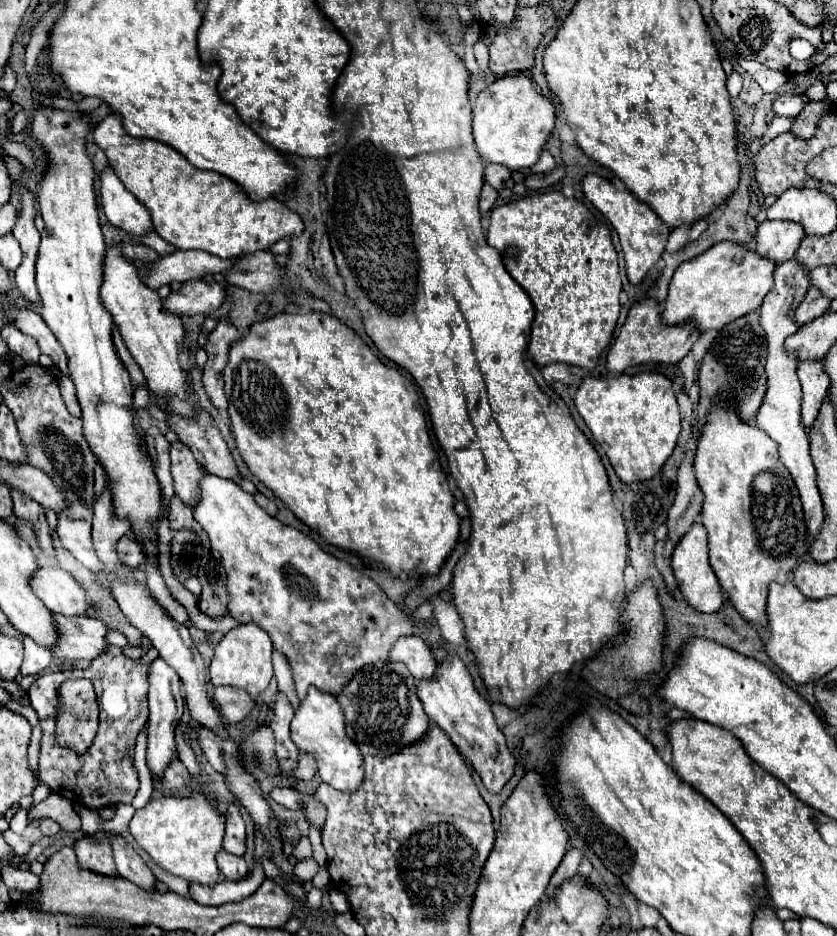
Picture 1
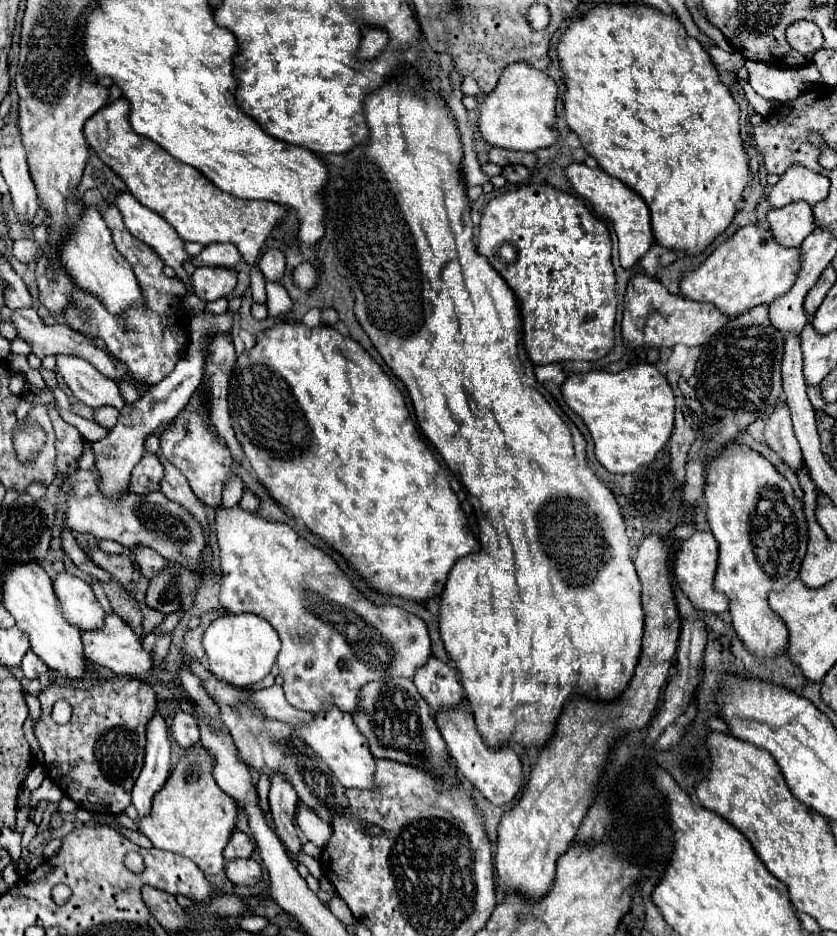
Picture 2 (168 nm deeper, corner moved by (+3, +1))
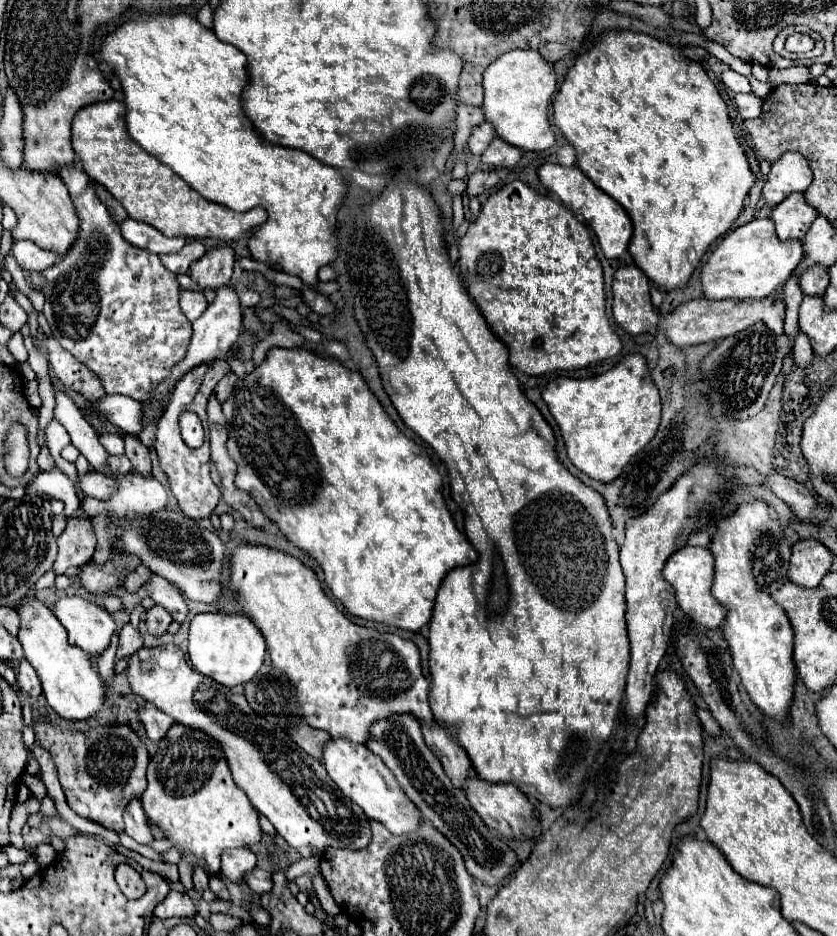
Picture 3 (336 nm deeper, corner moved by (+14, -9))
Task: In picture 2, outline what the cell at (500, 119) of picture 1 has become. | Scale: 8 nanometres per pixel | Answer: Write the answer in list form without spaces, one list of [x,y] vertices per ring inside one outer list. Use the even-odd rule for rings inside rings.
[[[525,61],[511,63],[501,73],[497,87],[483,97],[479,105],[479,131],[483,139],[493,147],[505,147],[511,151],[537,151],[541,147],[551,147],[557,137],[557,119],[555,119],[555,101],[559,87],[543,71],[533,69]]]

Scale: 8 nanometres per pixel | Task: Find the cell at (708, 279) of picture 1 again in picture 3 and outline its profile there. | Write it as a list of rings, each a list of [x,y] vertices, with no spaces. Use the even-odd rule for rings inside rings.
[[[754,219],[728,233],[712,251],[710,259],[704,263],[700,271],[704,299],[710,301],[764,299],[790,279],[790,273],[796,269],[800,261],[802,261],[800,241],[778,241],[774,223],[770,219]]]

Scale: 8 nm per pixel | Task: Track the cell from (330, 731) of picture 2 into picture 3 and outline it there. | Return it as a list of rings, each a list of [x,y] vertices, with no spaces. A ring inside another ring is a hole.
[[[332,737],[322,745],[322,765],[326,767],[328,777],[338,785],[338,789],[356,805],[360,805],[370,819],[384,823],[390,833],[402,835],[418,829],[422,813],[404,795],[382,759],[370,753],[364,745],[354,745],[350,739],[344,737]]]

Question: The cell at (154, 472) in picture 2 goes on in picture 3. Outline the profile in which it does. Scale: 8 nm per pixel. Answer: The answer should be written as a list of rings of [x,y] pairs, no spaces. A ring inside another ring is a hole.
[[[90,471],[80,475],[80,489],[88,497],[94,497],[94,499],[100,499],[100,501],[108,501],[116,487],[118,487],[118,481],[114,481],[112,477],[102,477],[102,475],[90,473]]]

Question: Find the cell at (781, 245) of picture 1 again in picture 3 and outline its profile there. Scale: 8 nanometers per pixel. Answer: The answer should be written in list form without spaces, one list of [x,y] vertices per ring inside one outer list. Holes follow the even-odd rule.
[[[800,193],[786,197],[786,201],[774,207],[770,213],[780,241],[802,239],[816,217],[818,213],[814,213],[814,209],[810,209],[810,205],[804,203],[804,195]]]

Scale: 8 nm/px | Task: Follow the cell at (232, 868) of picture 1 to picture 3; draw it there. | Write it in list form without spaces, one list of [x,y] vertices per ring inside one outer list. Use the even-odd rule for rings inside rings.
[[[254,869],[254,871],[246,873],[244,881],[246,881],[246,885],[250,887],[250,891],[254,891],[254,893],[258,893],[258,895],[270,893],[270,889],[272,889],[272,871]]]

